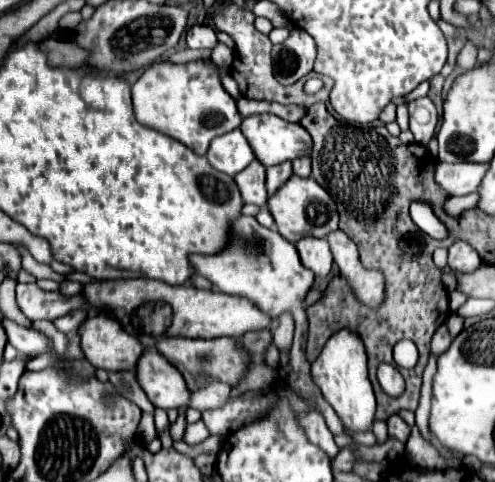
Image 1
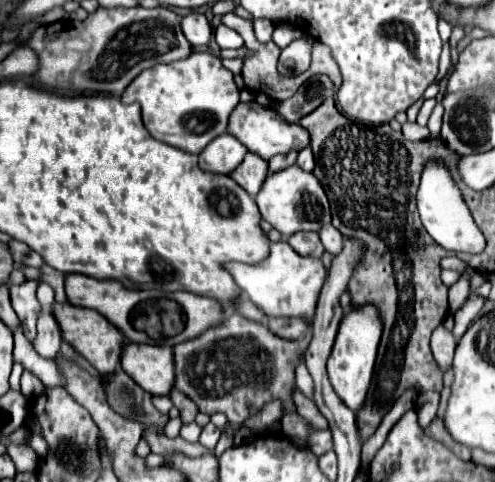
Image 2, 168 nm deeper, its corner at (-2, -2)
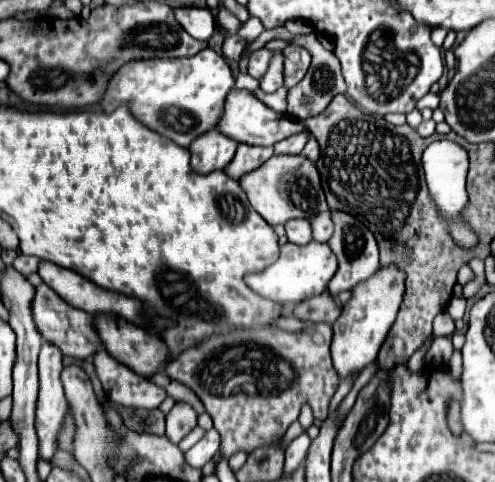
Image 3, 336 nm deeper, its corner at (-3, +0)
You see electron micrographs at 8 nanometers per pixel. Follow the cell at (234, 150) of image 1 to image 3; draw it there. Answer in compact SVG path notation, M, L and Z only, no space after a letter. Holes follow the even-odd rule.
M217 128L201 134L195 142L191 142L191 168L199 174L209 174L213 170L223 170L235 156L237 142L223 136Z

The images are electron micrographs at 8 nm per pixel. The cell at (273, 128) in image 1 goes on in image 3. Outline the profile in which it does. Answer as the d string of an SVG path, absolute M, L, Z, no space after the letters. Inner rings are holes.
M231 90L231 94L227 96L227 102L223 106L223 118L219 118L219 126L217 130L225 136L229 136L235 142L243 142L243 144L253 144L253 146L273 146L279 140L301 132L305 126L295 120L289 118L285 114L275 114L273 110L269 110L267 106L263 106L263 102L259 102L255 98L253 92L249 90Z

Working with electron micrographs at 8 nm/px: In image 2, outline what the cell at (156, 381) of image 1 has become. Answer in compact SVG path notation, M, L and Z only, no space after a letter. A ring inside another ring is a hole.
M128 344L122 350L124 372L152 396L168 396L174 388L174 354L170 346Z

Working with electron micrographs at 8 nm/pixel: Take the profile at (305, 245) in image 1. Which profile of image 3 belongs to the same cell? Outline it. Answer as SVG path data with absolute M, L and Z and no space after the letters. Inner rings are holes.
M293 218L291 222L285 224L285 232L289 242L293 244L307 244L313 236L311 236L311 224L303 218Z

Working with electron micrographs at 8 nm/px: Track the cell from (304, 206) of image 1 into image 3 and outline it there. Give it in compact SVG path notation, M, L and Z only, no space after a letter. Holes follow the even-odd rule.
M273 154L263 166L259 166L259 170L243 174L243 178L239 178L239 186L247 194L251 206L271 226L285 224L291 218L311 220L315 214L329 210L317 168L309 158L303 158L301 154Z

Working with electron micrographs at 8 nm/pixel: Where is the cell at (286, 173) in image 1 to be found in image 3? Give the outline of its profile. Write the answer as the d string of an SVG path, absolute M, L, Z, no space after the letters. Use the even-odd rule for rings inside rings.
M303 130L299 134L293 134L291 138L285 138L283 142L277 142L273 148L277 154L299 154L303 146L309 140L309 130Z

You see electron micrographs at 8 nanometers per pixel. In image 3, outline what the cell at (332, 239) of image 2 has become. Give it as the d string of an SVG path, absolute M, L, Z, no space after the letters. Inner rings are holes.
M317 214L311 220L311 228L313 228L313 240L317 242L327 242L333 234L333 222L329 214Z

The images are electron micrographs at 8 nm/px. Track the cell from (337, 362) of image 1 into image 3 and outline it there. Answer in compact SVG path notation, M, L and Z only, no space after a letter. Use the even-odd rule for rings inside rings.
M381 266L371 278L353 286L349 302L343 304L341 316L333 324L335 334L331 344L331 356L333 366L341 378L345 378L353 370L361 372L365 366L375 362L383 338L387 336L387 330L395 322L395 316L403 302L403 290L405 274L397 266Z

